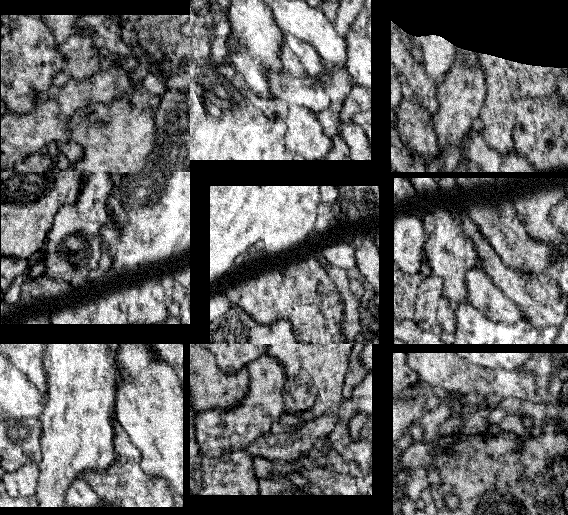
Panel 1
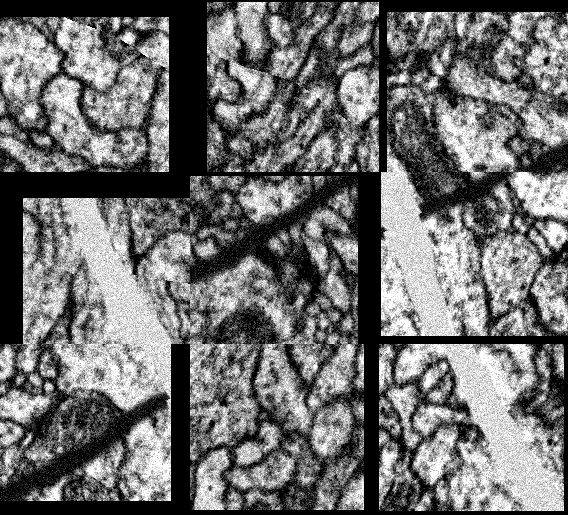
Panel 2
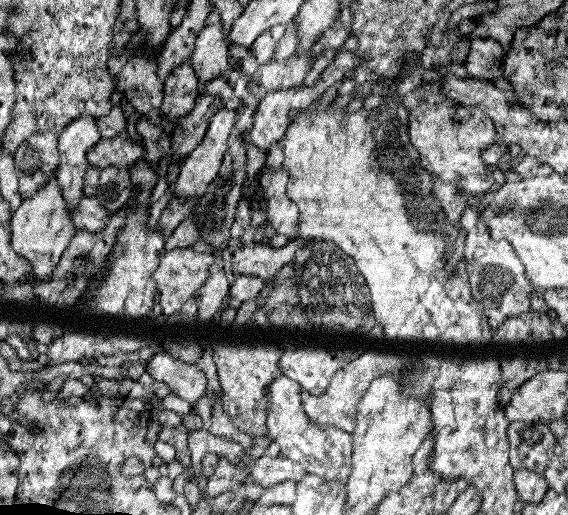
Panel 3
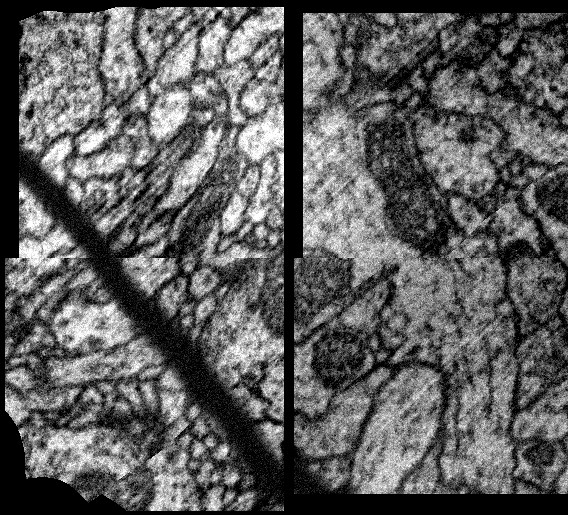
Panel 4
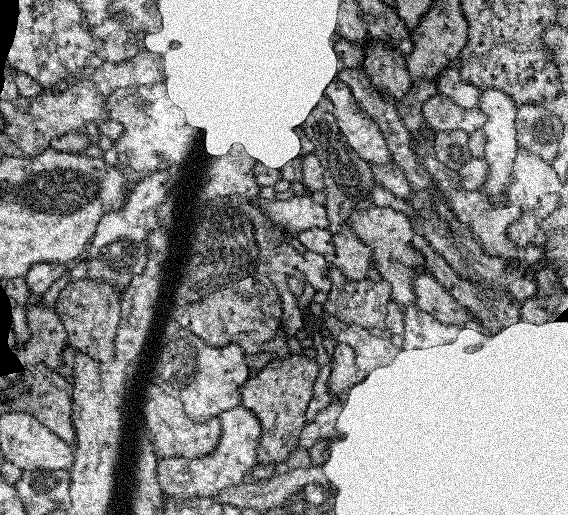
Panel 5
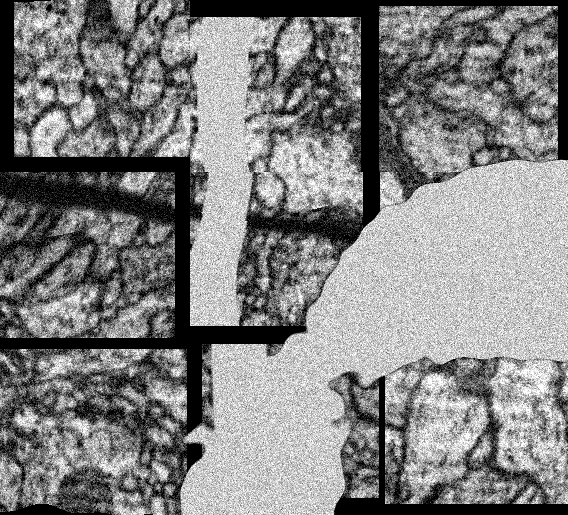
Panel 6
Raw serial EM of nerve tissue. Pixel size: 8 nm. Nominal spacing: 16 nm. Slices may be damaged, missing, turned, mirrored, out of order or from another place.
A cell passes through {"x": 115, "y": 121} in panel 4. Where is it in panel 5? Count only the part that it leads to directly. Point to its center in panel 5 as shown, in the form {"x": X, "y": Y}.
{"x": 449, "y": 84}

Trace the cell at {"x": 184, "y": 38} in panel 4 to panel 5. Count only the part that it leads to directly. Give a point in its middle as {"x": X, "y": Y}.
{"x": 382, "y": 23}

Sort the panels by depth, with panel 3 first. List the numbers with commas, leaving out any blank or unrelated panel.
3, 6, 1, 5, 2, 4

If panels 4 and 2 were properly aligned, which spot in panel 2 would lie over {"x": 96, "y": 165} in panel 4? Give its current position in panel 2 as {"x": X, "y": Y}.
{"x": 255, "y": 477}

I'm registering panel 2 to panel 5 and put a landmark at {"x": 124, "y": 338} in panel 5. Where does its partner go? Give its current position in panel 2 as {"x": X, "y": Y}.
{"x": 477, "y": 294}

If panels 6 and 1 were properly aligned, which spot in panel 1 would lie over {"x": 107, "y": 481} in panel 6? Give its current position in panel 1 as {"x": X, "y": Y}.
{"x": 476, "y": 502}

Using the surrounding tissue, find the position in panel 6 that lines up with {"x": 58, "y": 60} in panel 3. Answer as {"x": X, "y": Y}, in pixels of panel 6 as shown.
{"x": 31, "y": 45}

